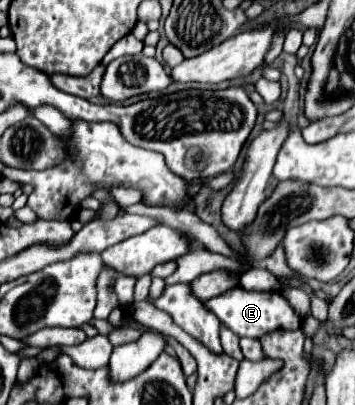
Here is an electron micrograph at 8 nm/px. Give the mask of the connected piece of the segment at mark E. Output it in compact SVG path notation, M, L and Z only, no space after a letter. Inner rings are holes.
M233 287L227 293L221 293L219 297L213 297L203 303L227 329L231 329L239 337L253 337L259 339L265 333L271 333L275 329L299 329L301 317L291 309L287 299L279 293L257 293L257 291L245 291L241 287Z

